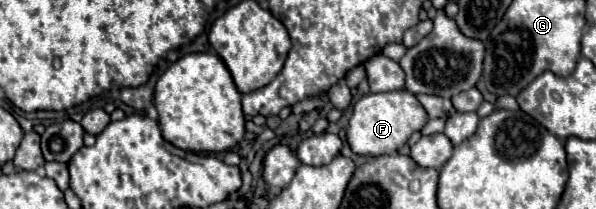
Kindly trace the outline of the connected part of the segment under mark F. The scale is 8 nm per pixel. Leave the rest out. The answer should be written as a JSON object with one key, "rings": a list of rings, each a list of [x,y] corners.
{"rings":[[[408,89],[390,91],[390,93],[368,93],[354,103],[350,127],[348,127],[348,145],[358,155],[386,155],[398,151],[406,145],[408,137],[414,131],[420,131],[428,121],[428,113],[420,107],[416,95]]]}

